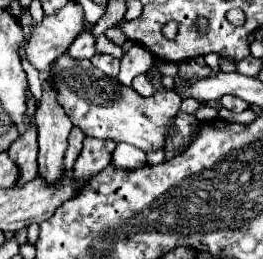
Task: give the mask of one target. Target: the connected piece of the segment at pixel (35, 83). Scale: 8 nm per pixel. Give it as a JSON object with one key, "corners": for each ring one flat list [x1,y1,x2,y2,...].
{"corners":[[19,48,18,52,19,52,19,56,21,58,22,67,27,74,27,80,29,83,30,91,36,99,37,108,38,108,39,102,40,102,40,99,42,96,42,81,40,79,39,72,25,58,25,52,23,52,23,48]]}

